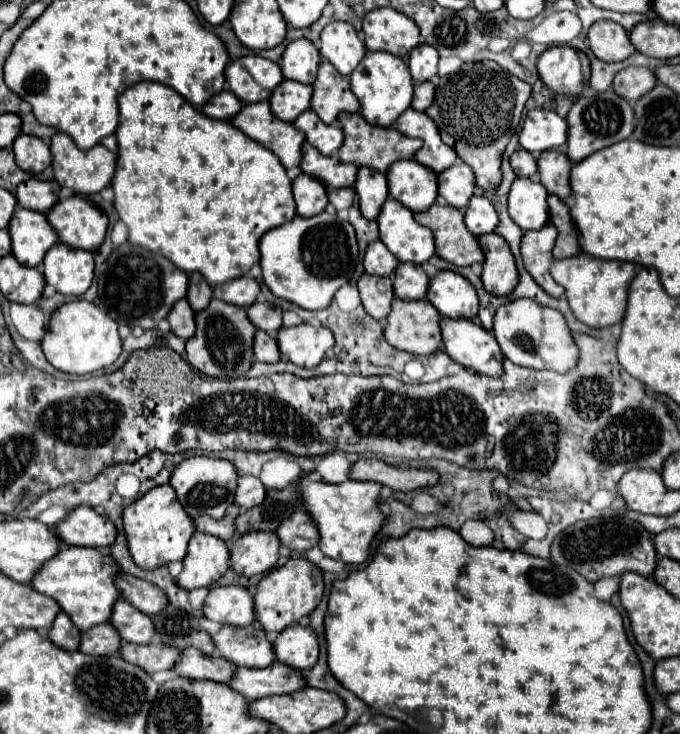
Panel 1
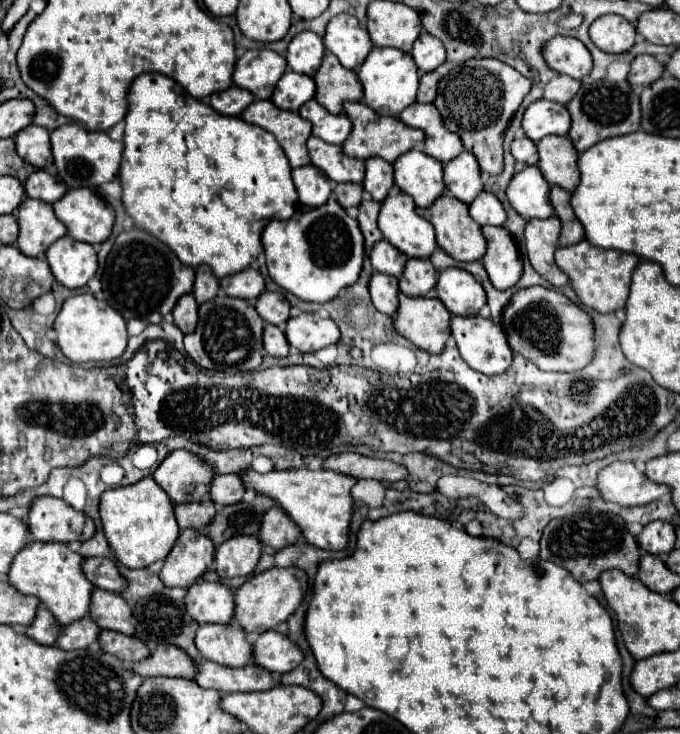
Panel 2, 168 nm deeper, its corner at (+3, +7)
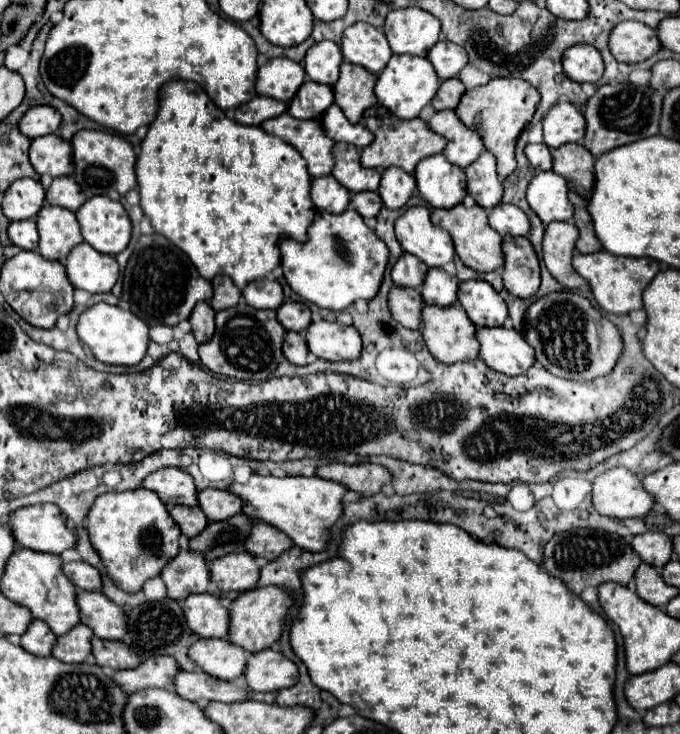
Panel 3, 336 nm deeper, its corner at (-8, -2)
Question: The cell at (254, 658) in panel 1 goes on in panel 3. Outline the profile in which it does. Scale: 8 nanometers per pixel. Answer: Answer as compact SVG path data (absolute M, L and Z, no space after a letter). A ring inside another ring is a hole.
M201 638L189 648L191 660L197 662L201 670L221 680L237 680L245 674L247 652L229 640L219 638Z

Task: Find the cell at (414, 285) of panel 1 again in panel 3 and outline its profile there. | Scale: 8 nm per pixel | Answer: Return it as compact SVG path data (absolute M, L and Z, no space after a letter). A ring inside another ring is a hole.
M431 268L419 290L425 304L451 306L457 302L457 288L459 280L455 276L447 274L443 268Z

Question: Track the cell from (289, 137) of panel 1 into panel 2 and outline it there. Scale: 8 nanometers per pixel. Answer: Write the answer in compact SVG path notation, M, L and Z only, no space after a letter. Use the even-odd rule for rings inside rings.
M256 99L242 113L242 119L274 133L294 169L310 165L306 141L312 135L312 123L304 121L296 111L284 111L272 101Z

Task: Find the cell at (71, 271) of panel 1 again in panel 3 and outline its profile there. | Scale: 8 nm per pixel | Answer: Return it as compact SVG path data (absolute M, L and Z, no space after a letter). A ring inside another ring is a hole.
M81 242L69 252L65 268L73 288L81 288L91 294L109 292L119 276L115 256L101 254L87 242Z

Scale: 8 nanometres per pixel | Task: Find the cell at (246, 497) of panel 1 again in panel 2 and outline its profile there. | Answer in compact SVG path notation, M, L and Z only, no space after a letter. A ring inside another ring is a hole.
M216 475L212 479L210 487L210 499L216 505L232 505L238 503L244 495L244 485L240 481L240 475Z

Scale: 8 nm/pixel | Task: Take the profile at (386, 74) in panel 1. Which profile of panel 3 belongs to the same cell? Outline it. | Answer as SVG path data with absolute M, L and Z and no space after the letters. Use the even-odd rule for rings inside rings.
M391 56L385 70L377 76L375 84L375 96L383 108L387 108L393 116L403 120L413 120L419 116L421 108L431 102L439 88L439 78L435 76L435 70L431 68L431 62L427 58L419 56Z

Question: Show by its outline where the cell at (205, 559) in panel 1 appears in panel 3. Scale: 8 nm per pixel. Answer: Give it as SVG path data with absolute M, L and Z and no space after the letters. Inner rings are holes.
M181 550L163 568L161 578L167 586L167 596L171 600L185 600L191 594L207 590L211 582L211 572L201 552Z

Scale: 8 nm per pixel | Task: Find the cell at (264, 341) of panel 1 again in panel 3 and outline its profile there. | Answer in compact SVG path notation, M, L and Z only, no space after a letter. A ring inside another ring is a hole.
M287 332L285 340L283 340L283 354L285 358L295 364L295 366L305 366L307 364L307 342L303 338L303 334L299 332Z

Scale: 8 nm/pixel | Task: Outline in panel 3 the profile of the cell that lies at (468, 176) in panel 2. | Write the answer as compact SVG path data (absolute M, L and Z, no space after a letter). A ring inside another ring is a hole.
M483 150L481 156L465 168L465 176L467 176L467 192L479 206L489 210L501 202L503 186L497 178L495 158L491 156L491 152Z

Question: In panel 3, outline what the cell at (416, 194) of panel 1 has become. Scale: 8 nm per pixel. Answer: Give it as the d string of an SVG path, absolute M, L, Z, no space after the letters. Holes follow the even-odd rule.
M443 154L423 158L415 168L419 194L433 208L457 206L467 194L465 172L445 160Z

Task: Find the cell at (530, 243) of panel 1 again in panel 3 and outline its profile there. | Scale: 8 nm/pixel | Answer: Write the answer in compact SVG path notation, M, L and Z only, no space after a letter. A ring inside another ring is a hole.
M569 222L547 224L545 236L543 236L543 262L549 274L567 290L575 290L585 282L571 266L577 238L579 238L579 232Z

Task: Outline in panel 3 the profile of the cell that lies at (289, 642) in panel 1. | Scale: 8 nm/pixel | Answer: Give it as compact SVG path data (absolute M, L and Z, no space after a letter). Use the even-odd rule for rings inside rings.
M271 648L255 652L247 660L245 680L247 686L255 692L291 688L297 684L297 678L299 678L297 666L287 656L283 656L281 652L273 652Z

